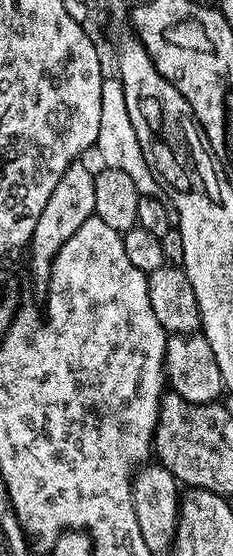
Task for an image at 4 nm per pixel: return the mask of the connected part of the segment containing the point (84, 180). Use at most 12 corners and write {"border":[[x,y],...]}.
{"border":[[73,161],[27,246],[33,290],[49,293],[53,260],[95,214],[96,175]]}

